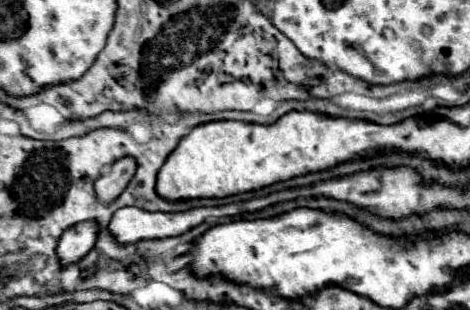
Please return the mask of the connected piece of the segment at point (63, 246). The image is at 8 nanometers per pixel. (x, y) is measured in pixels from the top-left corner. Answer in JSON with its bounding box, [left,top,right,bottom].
[58,220,98,264]

